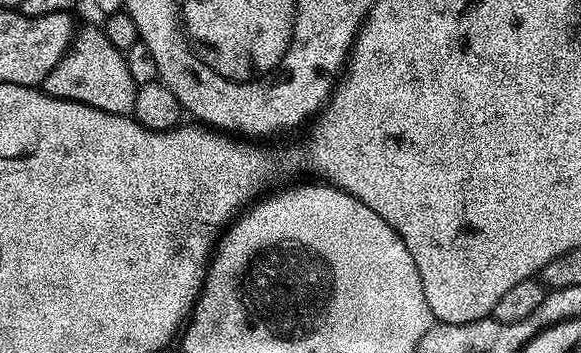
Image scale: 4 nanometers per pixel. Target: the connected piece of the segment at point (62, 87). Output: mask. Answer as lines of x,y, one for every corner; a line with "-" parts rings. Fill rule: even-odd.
103,28
84,29
75,34
72,44
62,55
62,59
46,75
42,86
44,92
52,97
70,99
78,103
86,103
90,107
98,107
98,111
131,114
136,94
134,79
130,79
128,58
110,39
106,39

